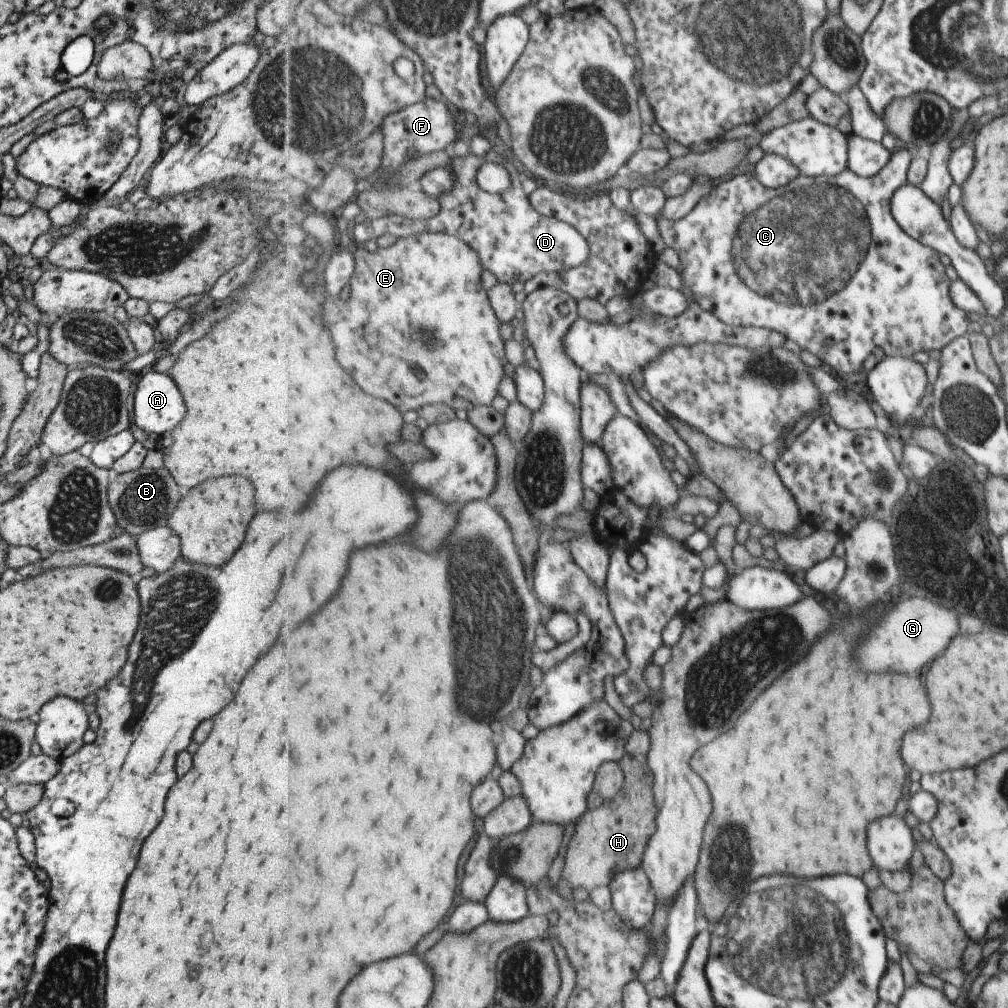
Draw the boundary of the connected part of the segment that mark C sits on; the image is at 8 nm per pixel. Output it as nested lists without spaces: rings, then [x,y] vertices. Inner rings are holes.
[[[897,146],[896,149],[893,150],[893,154],[891,160],[875,175],[872,177],[860,177],[854,170],[851,170],[847,167],[843,170],[842,173],[835,175],[834,177],[807,177],[807,176],[799,176],[797,180],[791,181],[787,186],[778,188],[778,189],[770,189],[767,188],[759,179],[756,173],[754,172],[753,176],[751,174],[740,174],[734,176],[730,180],[720,182],[713,190],[708,197],[703,198],[701,202],[684,218],[679,219],[678,221],[669,221],[667,218],[661,218],[664,214],[661,212],[656,214],[655,218],[659,220],[658,227],[660,228],[660,232],[662,234],[663,240],[665,240],[666,245],[668,247],[673,248],[679,253],[680,266],[683,270],[682,277],[684,278],[684,286],[688,286],[691,288],[693,292],[693,301],[697,301],[705,310],[711,311],[718,319],[721,319],[724,323],[727,323],[732,327],[764,327],[765,329],[769,329],[772,331],[780,332],[784,334],[788,339],[795,342],[801,349],[807,350],[812,354],[816,355],[821,362],[823,363],[825,368],[834,368],[839,374],[853,374],[853,372],[857,372],[859,370],[863,370],[863,362],[865,362],[865,358],[875,350],[875,348],[882,348],[887,357],[911,357],[913,354],[917,354],[919,350],[929,352],[929,350],[943,350],[947,345],[950,344],[951,341],[954,341],[956,338],[965,336],[965,330],[967,330],[967,318],[965,318],[965,313],[961,310],[961,316],[959,316],[959,308],[951,302],[950,294],[947,294],[947,286],[949,286],[949,280],[947,280],[947,272],[945,272],[945,267],[943,266],[943,262],[941,262],[941,253],[938,250],[935,250],[932,246],[927,245],[926,243],[922,243],[919,239],[913,238],[910,234],[906,233],[906,230],[903,230],[903,227],[897,222],[897,219],[893,216],[891,201],[894,197],[894,194],[898,192],[899,189],[902,188],[903,185],[908,183],[908,172],[910,166],[913,162],[913,154],[915,152],[919,152],[919,148],[914,146],[913,148],[906,148],[905,146]],[[739,274],[743,274],[743,278],[747,278],[747,282],[751,282],[751,286],[755,288],[755,290],[751,290],[751,286],[747,286],[741,278],[739,278]]]

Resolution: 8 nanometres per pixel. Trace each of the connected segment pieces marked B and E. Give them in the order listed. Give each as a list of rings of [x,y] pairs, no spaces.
[[[139,467],[117,475],[115,480],[108,484],[106,495],[116,524],[130,535],[141,534],[153,527],[165,527],[169,515],[175,510],[180,499],[175,481],[163,467],[153,470]]]
[[[420,231],[386,248],[359,246],[354,254],[356,271],[349,283],[349,299],[328,294],[325,318],[329,324],[331,314],[331,336],[339,362],[359,386],[389,400],[402,412],[417,411],[425,405],[451,405],[453,396],[468,399],[475,407],[491,406],[500,394],[503,366],[508,360],[506,341],[501,336],[502,320],[481,282],[484,266],[478,252],[459,236]]]

